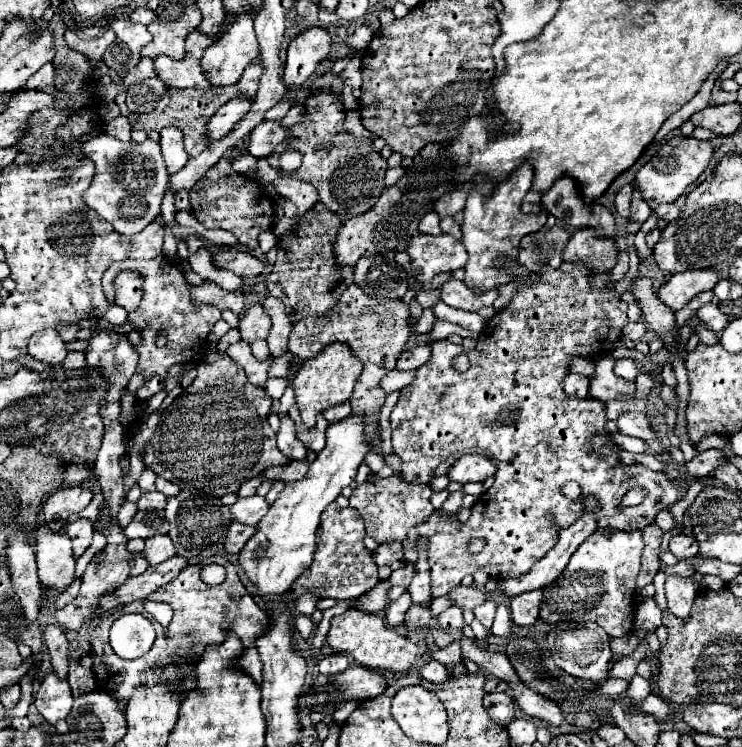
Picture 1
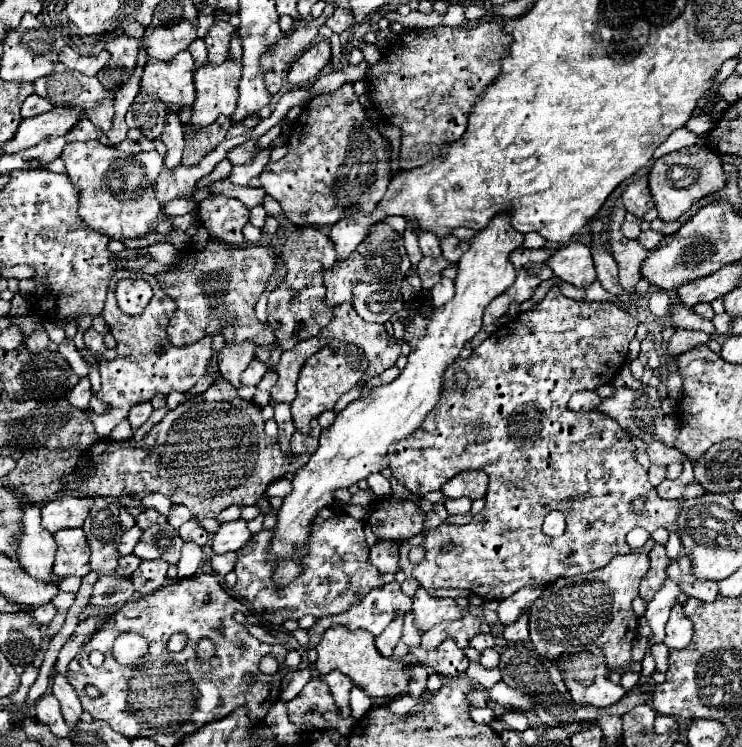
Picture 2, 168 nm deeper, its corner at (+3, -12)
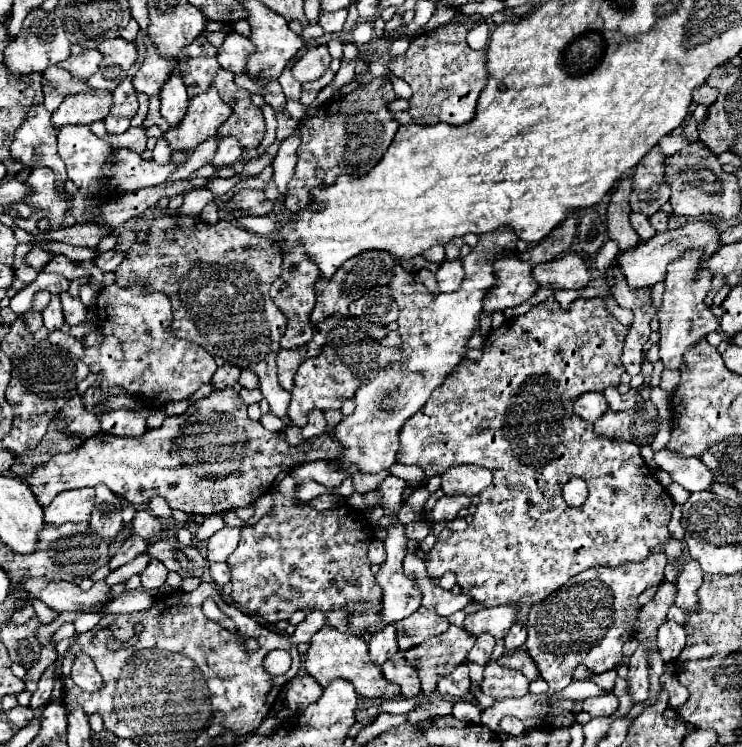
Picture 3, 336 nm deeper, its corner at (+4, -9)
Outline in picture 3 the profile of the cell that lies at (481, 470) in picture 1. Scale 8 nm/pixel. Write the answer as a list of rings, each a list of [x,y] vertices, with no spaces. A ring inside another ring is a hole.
[[[459,465],[447,469],[441,475],[441,489],[445,495],[479,495],[487,485],[491,485],[491,471],[475,465]]]

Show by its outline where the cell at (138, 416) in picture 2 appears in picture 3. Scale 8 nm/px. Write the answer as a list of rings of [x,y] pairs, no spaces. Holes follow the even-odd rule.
[[[117,409],[117,411],[99,411],[97,419],[101,423],[103,433],[119,435],[119,437],[141,437],[147,431],[145,419],[149,417],[149,409],[143,411],[129,411],[129,409]]]

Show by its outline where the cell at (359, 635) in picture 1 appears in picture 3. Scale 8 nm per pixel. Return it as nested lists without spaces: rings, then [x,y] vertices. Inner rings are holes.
[[[325,625],[321,631],[317,631],[311,637],[309,643],[309,651],[305,653],[305,671],[321,685],[327,687],[333,679],[345,679],[349,683],[353,683],[353,687],[357,689],[357,693],[365,699],[395,699],[399,697],[399,685],[391,685],[389,681],[385,681],[381,669],[369,659],[369,651],[367,651],[367,641],[361,637],[353,637],[353,635],[345,635],[339,633],[337,629],[331,629],[329,625]]]

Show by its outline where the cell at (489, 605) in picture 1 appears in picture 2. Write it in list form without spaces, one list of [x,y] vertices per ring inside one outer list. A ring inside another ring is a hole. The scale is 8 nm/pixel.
[[[480,632],[476,638],[470,640],[470,644],[472,644],[472,648],[476,648],[478,652],[482,652],[484,648],[492,648],[492,646],[494,646],[494,636]]]

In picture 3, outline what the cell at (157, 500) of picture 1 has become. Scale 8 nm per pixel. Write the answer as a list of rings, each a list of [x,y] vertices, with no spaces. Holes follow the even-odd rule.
[[[137,511],[133,521],[131,521],[131,527],[133,527],[135,535],[149,539],[163,529],[163,523],[157,517],[153,517],[149,511]]]

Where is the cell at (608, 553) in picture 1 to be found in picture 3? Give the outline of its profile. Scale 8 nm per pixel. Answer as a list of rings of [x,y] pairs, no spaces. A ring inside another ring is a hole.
[[[657,553],[641,563],[587,569],[571,577],[567,585],[551,593],[545,601],[533,605],[527,621],[525,649],[535,661],[539,675],[549,683],[549,691],[539,695],[528,693],[521,699],[497,701],[495,707],[483,709],[481,725],[487,725],[491,731],[497,731],[499,721],[507,715],[513,715],[519,717],[527,727],[537,727],[545,719],[549,709],[549,705],[538,704],[547,704],[548,696],[565,689],[571,683],[577,665],[585,665],[589,671],[597,675],[621,665],[623,661],[621,647],[631,639],[637,613],[641,609],[637,597],[645,589],[663,583],[665,565],[667,565],[665,553]]]

